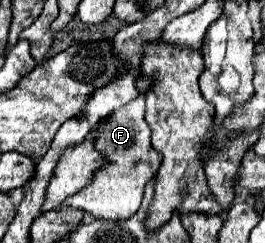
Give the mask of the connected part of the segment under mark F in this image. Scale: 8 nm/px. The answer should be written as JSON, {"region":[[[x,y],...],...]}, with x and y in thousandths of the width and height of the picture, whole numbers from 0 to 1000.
{"region":[[[528,387],[483,436],[445,444],[400,494],[370,502],[355,519],[355,543],[362,601],[377,634],[392,634],[415,658],[415,675],[362,708],[347,757],[317,765],[302,790],[264,807],[257,840],[325,864],[355,897],[483,905],[498,881],[521,872],[543,807],[543,765],[566,749],[566,733],[589,724],[611,675],[611,634],[596,634],[566,593],[566,527],[543,494],[543,395]]]}

